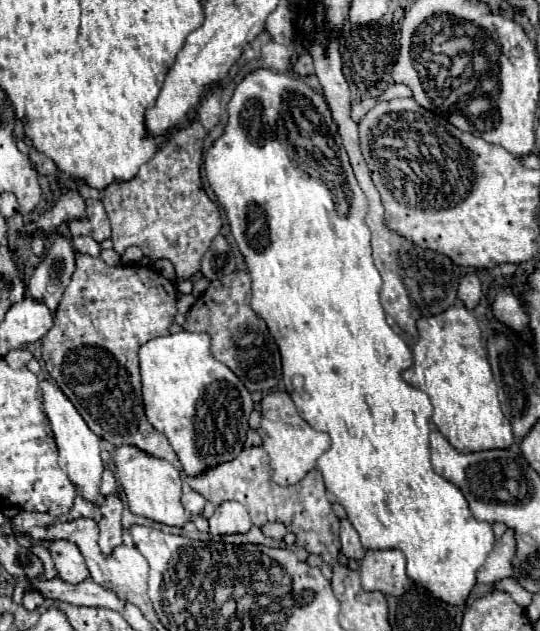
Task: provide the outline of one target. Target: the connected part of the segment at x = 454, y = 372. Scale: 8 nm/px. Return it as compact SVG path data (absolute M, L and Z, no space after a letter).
M451 306L445 312L417 320L419 338L413 346L413 366L403 372L406 382L423 390L433 404L433 422L457 452L479 452L491 448L509 448L513 444L511 424L505 422L497 400L497 386L491 374L487 350L481 342L481 330L475 316L463 306Z

